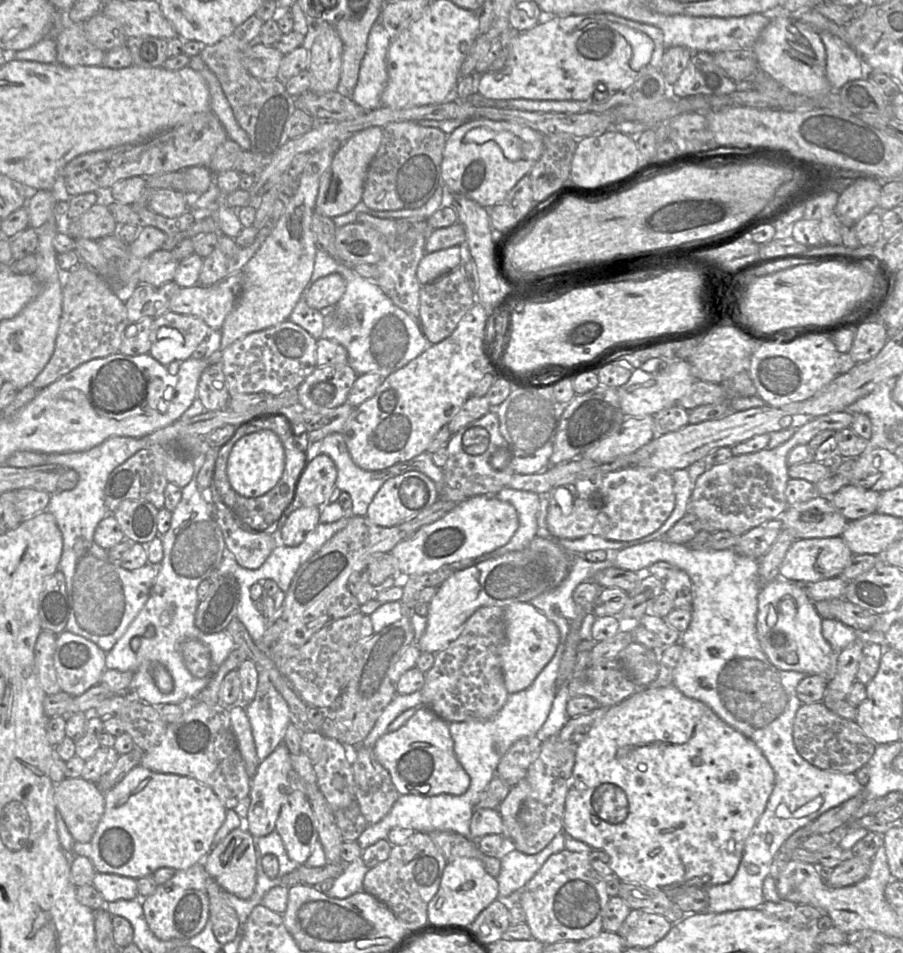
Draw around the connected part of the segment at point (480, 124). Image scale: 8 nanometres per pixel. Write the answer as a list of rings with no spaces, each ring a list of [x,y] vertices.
[[[486,118],[467,120],[447,137],[441,163],[444,185],[455,194],[462,194],[482,207],[493,207],[524,176],[543,152],[544,135],[515,122]]]

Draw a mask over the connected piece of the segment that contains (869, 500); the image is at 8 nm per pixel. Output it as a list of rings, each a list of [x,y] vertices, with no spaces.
[[[849,484],[830,499],[833,505],[848,520],[858,520],[877,512],[880,492]]]

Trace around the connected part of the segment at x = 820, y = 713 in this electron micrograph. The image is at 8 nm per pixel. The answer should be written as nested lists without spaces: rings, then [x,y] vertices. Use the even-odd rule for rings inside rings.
[[[822,701],[799,707],[793,723],[793,742],[798,754],[813,766],[841,773],[855,773],[866,765],[877,746],[863,733],[856,721],[835,715]]]

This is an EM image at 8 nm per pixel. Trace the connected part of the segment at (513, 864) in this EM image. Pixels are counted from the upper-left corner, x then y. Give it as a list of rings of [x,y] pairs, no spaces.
[[[559,832],[542,851],[534,855],[510,847],[503,850],[500,858],[501,871],[496,877],[499,888],[498,899],[507,901],[511,893],[522,890],[552,854],[564,849],[566,849],[565,836],[563,832]]]

